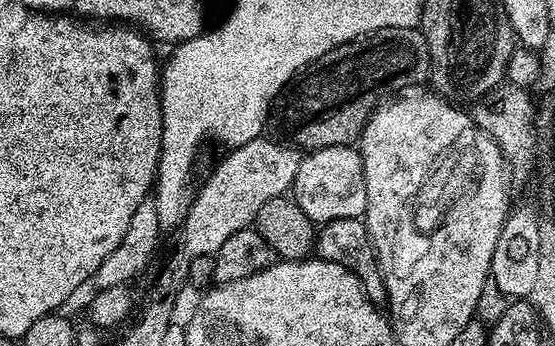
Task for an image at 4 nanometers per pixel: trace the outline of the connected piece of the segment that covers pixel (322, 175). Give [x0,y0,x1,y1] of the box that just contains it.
[290,145,366,225]

